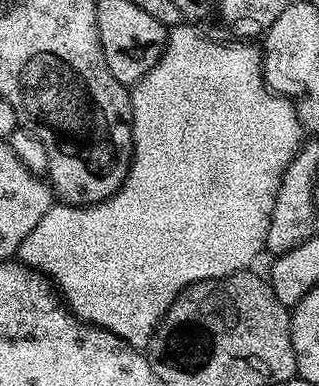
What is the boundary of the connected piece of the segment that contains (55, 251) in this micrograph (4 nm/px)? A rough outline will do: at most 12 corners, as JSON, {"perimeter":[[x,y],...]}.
{"perimeter":[[188,23],[132,86],[129,174],[16,260],[148,346],[250,268],[303,141],[253,43]]}

